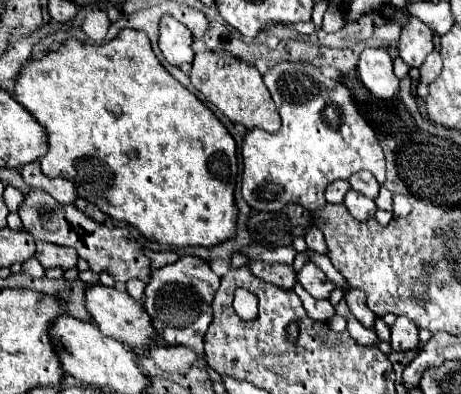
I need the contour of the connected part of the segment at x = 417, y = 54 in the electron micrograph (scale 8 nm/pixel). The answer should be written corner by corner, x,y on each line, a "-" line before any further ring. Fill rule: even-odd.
419,19
407,21
405,29
401,29
401,39
399,39
399,53
401,59
409,67
421,67
425,57
433,51
433,33
425,23

